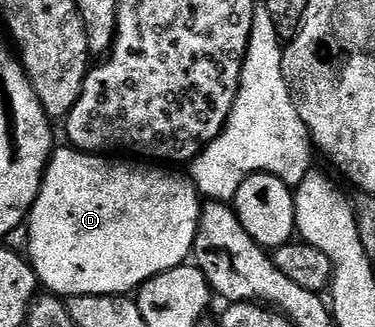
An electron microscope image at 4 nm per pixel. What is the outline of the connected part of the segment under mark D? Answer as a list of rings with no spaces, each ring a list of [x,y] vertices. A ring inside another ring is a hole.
[[[72,146],[64,147],[58,147],[50,155],[49,162],[45,166],[45,176],[41,179],[41,193],[37,195],[37,201],[33,203],[33,209],[30,210],[27,217],[27,229],[29,228],[27,259],[32,264],[33,272],[36,274],[42,289],[48,290],[58,298],[68,298],[70,296],[124,297],[126,294],[136,293],[137,289],[146,284],[151,278],[155,278],[172,268],[178,268],[190,259],[203,207],[202,197],[199,195],[192,179],[186,178],[184,175],[182,175],[183,177],[172,176],[169,173],[172,171],[150,166],[145,162],[126,162],[121,158],[106,158],[101,154],[79,152]]]

